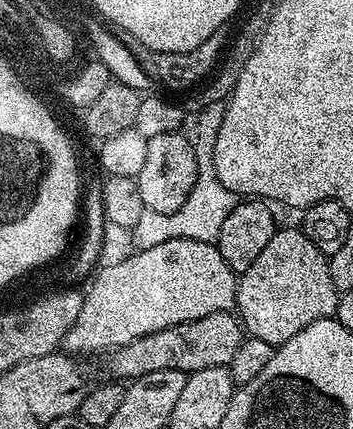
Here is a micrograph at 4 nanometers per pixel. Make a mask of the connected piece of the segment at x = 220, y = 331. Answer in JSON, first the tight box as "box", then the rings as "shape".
{"box":[108,311,243,381],"shape":[[[227,311],[207,313],[207,317],[199,317],[190,323],[180,323],[159,333],[147,333],[147,337],[139,337],[108,352],[109,371],[113,374],[110,376],[117,381],[132,381],[144,374],[163,369],[188,373],[199,369],[228,367],[235,353],[239,353],[242,338],[243,328],[236,314]]]}

